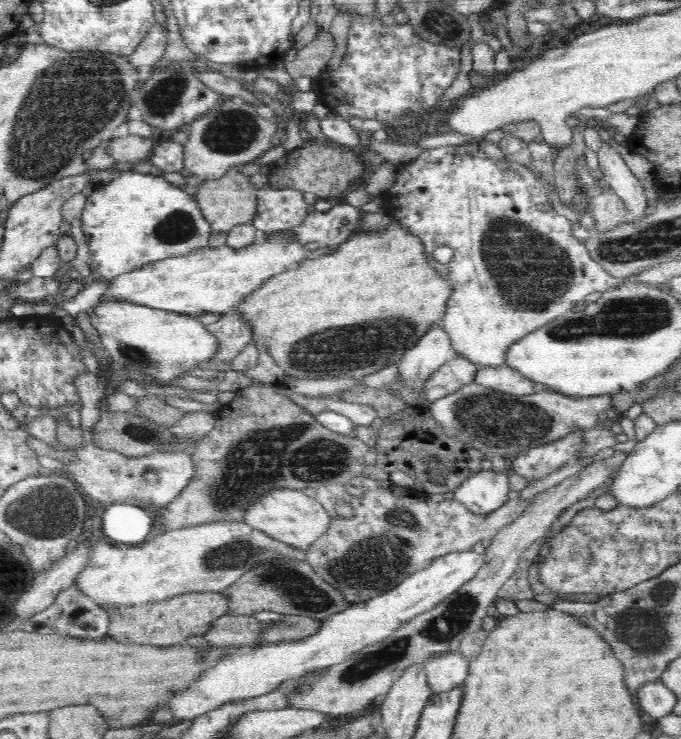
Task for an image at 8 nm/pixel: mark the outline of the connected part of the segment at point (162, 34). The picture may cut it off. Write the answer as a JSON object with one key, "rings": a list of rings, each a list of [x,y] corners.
{"rings":[[[156,23],[148,31],[138,48],[126,58],[137,69],[140,66],[154,66],[164,56],[166,46],[168,46],[168,29]]]}

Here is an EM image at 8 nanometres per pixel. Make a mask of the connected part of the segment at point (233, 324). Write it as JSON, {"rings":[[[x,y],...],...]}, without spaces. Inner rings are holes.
{"rings":[[[228,311],[222,314],[218,322],[208,324],[206,331],[216,337],[218,352],[214,354],[214,360],[231,362],[244,348],[252,342],[254,331],[252,327],[242,319],[242,315]]]}

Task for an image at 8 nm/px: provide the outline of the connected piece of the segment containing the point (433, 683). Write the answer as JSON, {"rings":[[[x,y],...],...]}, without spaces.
{"rings":[[[459,651],[442,653],[424,664],[427,683],[433,693],[443,693],[462,685],[469,675],[469,660]]]}

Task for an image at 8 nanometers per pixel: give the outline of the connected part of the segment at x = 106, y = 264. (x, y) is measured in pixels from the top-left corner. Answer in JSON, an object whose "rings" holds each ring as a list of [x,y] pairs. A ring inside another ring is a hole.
{"rings":[[[132,170],[118,172],[108,184],[95,188],[82,211],[81,229],[89,248],[90,269],[109,280],[164,258],[206,248],[212,232],[195,196],[172,185],[162,176]]]}

